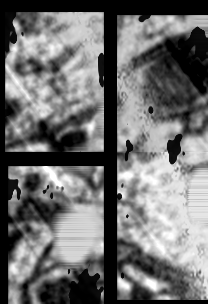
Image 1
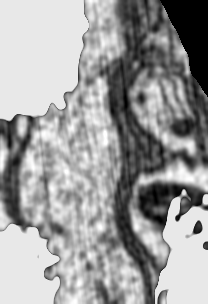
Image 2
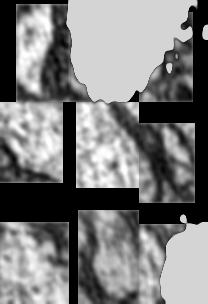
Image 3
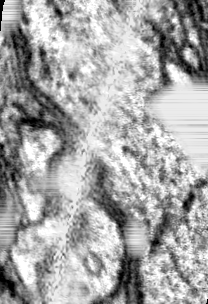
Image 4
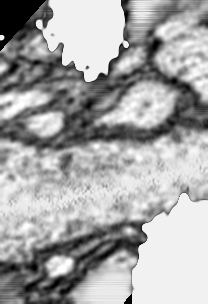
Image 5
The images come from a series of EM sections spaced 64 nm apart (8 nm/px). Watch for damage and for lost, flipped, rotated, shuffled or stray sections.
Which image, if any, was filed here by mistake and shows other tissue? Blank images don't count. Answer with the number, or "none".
1

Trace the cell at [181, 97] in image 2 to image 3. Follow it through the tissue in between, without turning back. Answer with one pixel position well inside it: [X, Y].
[119, 270]

